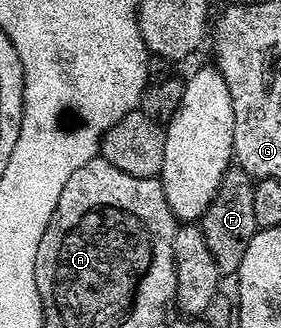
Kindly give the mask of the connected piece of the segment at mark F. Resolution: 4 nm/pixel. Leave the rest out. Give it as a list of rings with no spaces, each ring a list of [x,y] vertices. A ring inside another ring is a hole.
[[[230,168],[219,184],[207,212],[199,220],[207,248],[211,248],[211,256],[215,256],[215,264],[222,276],[236,275],[239,264],[243,264],[247,244],[251,244],[251,236],[258,232],[254,215],[254,185],[254,179],[250,178],[247,171]]]

